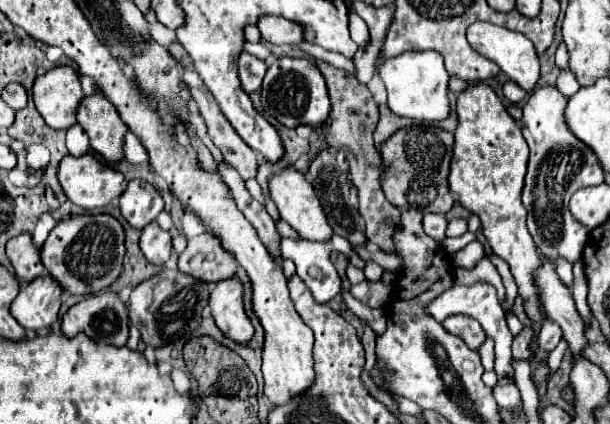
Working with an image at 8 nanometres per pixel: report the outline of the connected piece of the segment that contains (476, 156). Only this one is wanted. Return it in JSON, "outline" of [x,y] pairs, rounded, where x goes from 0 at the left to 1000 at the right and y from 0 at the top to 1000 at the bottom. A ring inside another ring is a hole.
{"outline":[[[782,196],[756,215],[749,229],[746,262],[749,304],[743,314],[746,337],[736,408],[736,446],[749,460],[752,479],[766,498],[779,502],[789,517],[792,554],[802,568],[808,597],[831,616],[838,630],[838,644],[851,677],[851,696],[861,710],[864,743],[874,757],[887,757],[893,752],[893,743],[884,724],[880,677],[874,663],[877,634],[884,630],[884,597],[864,545],[864,493],[854,479],[867,347],[854,318],[848,285],[828,262],[821,233],[795,196]]]}

